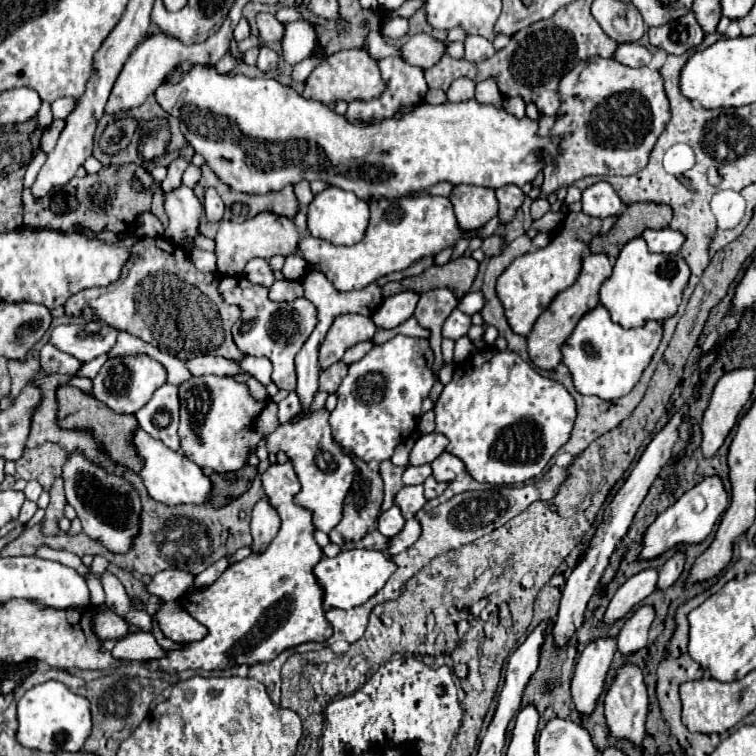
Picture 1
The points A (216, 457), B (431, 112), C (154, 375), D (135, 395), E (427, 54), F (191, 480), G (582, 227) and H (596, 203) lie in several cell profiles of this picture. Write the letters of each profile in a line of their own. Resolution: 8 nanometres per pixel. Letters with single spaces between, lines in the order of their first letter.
A
B
C D
E
F
G
H

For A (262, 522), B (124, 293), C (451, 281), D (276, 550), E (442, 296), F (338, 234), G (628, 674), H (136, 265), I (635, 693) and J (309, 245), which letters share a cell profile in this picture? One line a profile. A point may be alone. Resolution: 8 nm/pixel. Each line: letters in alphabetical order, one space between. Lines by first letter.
A
B H
C
D
E
F
G I
J

